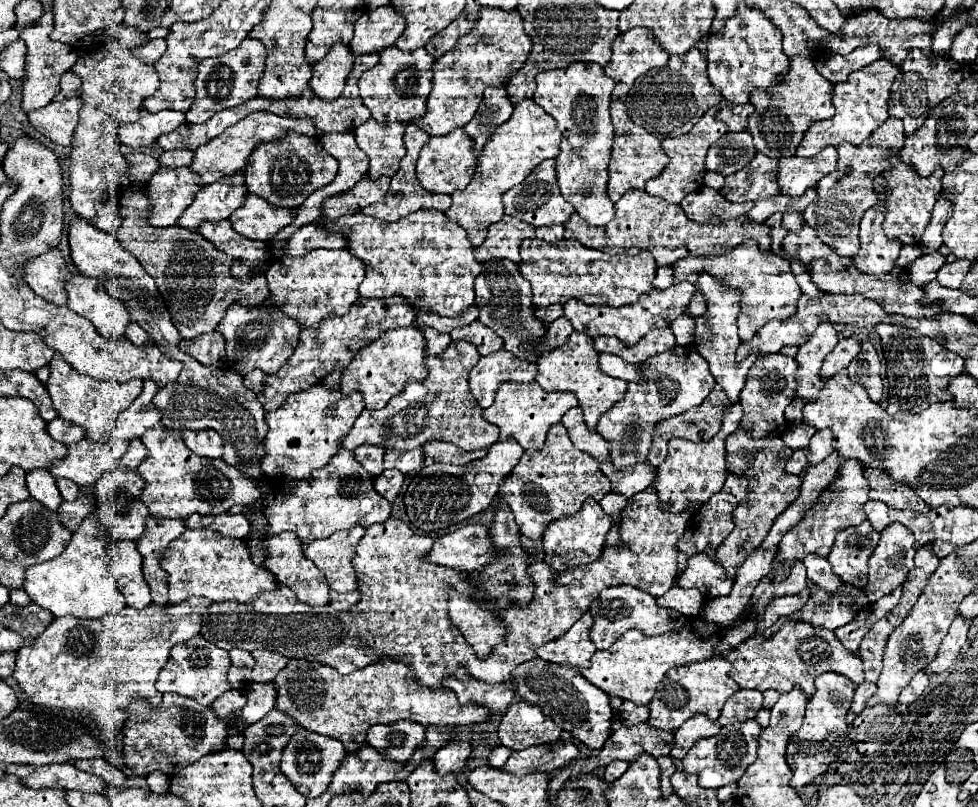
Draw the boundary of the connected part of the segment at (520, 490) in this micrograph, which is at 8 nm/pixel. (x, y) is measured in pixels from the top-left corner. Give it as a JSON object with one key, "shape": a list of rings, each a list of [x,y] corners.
{"shape":[[[563,424],[549,430],[543,450],[527,450],[499,486],[499,496],[509,504],[519,530],[529,538],[541,538],[551,520],[575,514],[587,498],[599,502],[609,492],[609,478],[601,472],[597,460],[573,446]]]}

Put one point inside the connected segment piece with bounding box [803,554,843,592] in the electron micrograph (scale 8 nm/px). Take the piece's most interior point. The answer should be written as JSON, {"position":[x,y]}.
{"position":[819,572]}

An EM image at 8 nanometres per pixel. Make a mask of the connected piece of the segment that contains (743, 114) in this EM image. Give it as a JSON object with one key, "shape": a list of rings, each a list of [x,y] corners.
{"shape":[[[727,104],[727,106],[719,108],[715,118],[725,122],[729,132],[741,132],[741,130],[745,130],[747,118],[753,110],[755,110],[753,104]]]}

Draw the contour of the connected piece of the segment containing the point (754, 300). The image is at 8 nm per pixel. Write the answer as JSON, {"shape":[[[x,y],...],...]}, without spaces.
{"shape":[[[753,240],[735,246],[733,250],[729,250],[723,256],[713,256],[713,258],[711,256],[709,258],[687,256],[687,258],[681,258],[673,264],[673,272],[675,272],[677,282],[687,280],[687,282],[697,284],[697,274],[703,270],[717,276],[723,284],[735,286],[743,292],[741,314],[737,318],[741,340],[753,338],[769,320],[791,318],[797,312],[797,300],[801,296],[801,290],[795,282],[795,276],[789,268],[789,262],[785,258],[773,254],[773,252],[769,252],[769,254],[759,252],[759,248]]]}

